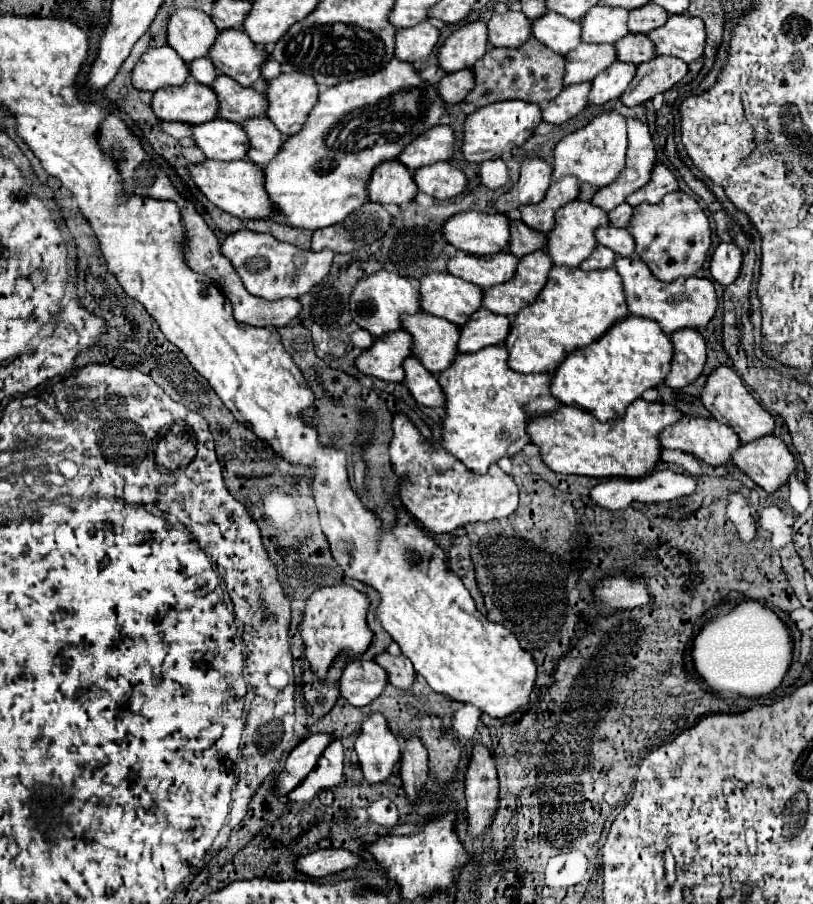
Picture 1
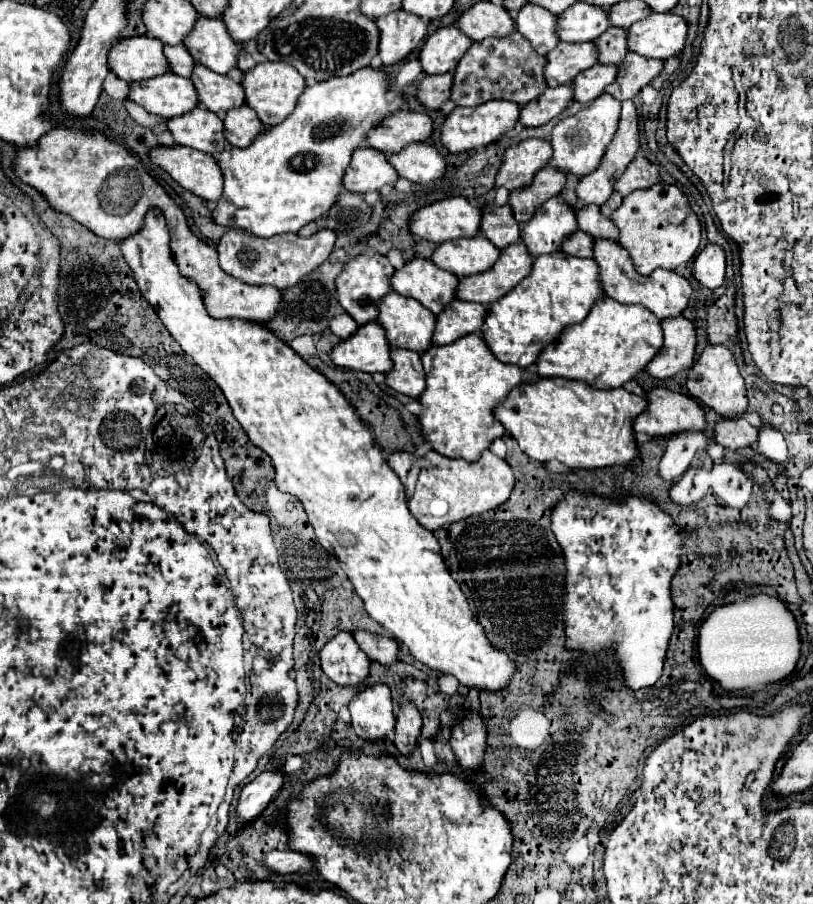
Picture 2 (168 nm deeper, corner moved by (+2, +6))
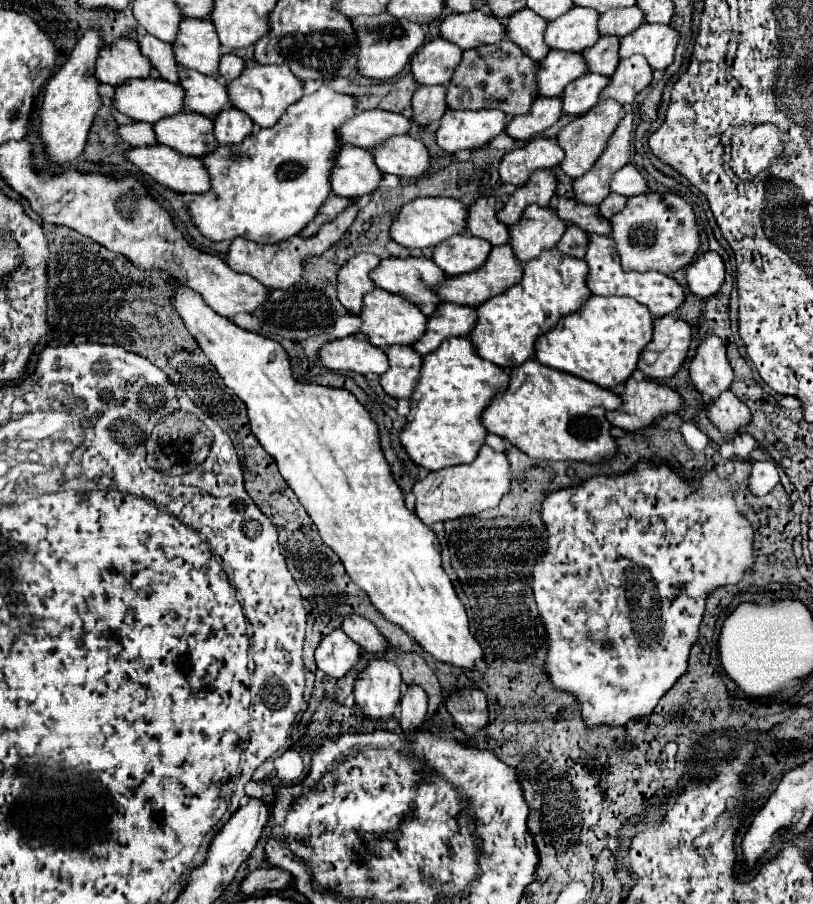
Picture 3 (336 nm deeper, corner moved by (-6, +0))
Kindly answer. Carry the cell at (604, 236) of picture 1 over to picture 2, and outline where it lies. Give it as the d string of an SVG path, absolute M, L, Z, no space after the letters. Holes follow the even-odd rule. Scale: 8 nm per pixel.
M583 206L581 210L577 210L577 222L579 222L579 230L591 234L593 238L605 238L605 240L619 240L619 230L617 226L605 218L597 206Z

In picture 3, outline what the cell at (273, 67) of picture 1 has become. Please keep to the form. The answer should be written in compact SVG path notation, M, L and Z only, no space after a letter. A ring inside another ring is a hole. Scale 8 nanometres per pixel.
M223 54L219 58L219 74L227 80L237 78L243 68L245 68L245 62L237 54Z

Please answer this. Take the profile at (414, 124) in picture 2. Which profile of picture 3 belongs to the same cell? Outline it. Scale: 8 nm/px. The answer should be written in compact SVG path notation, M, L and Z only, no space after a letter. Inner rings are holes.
M381 108L363 110L343 122L343 126L339 128L339 140L343 144L367 150L391 136L407 134L409 126L411 120L407 120L403 114L385 112Z

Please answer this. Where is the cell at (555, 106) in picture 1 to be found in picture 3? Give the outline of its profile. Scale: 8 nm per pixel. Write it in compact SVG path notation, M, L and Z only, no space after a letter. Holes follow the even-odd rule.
M541 98L533 102L531 112L523 116L513 116L505 128L515 140L531 140L531 136L541 134L545 128L553 126L561 116L561 98Z

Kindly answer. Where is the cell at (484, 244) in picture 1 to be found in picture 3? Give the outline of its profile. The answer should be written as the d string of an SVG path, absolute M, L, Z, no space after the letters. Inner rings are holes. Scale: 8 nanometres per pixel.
M439 196L415 198L399 208L391 224L391 238L405 248L427 248L439 244L439 240L445 240L447 236L463 232L465 220L467 220L467 208L455 198L439 198Z

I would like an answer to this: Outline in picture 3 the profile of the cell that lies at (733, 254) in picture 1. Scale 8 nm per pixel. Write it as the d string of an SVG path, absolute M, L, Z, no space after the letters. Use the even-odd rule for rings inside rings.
M703 252L685 270L689 290L699 298L709 298L719 292L725 280L725 264L719 254Z

